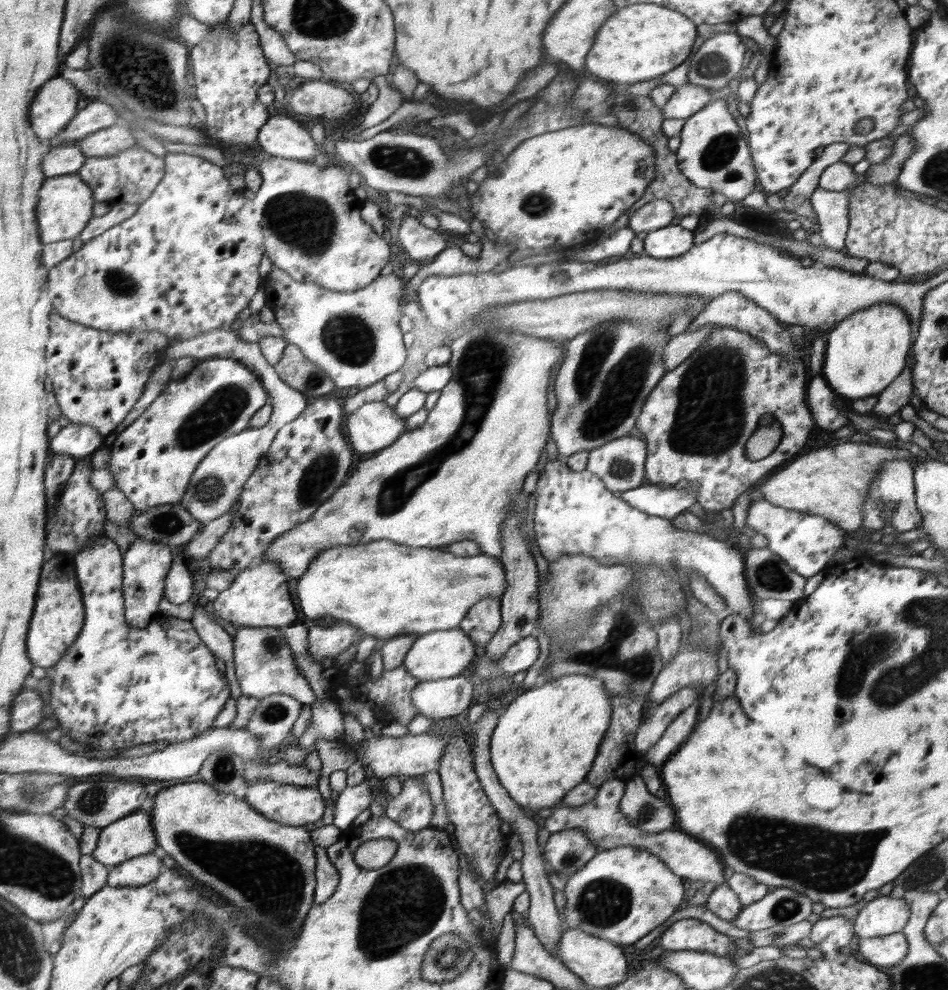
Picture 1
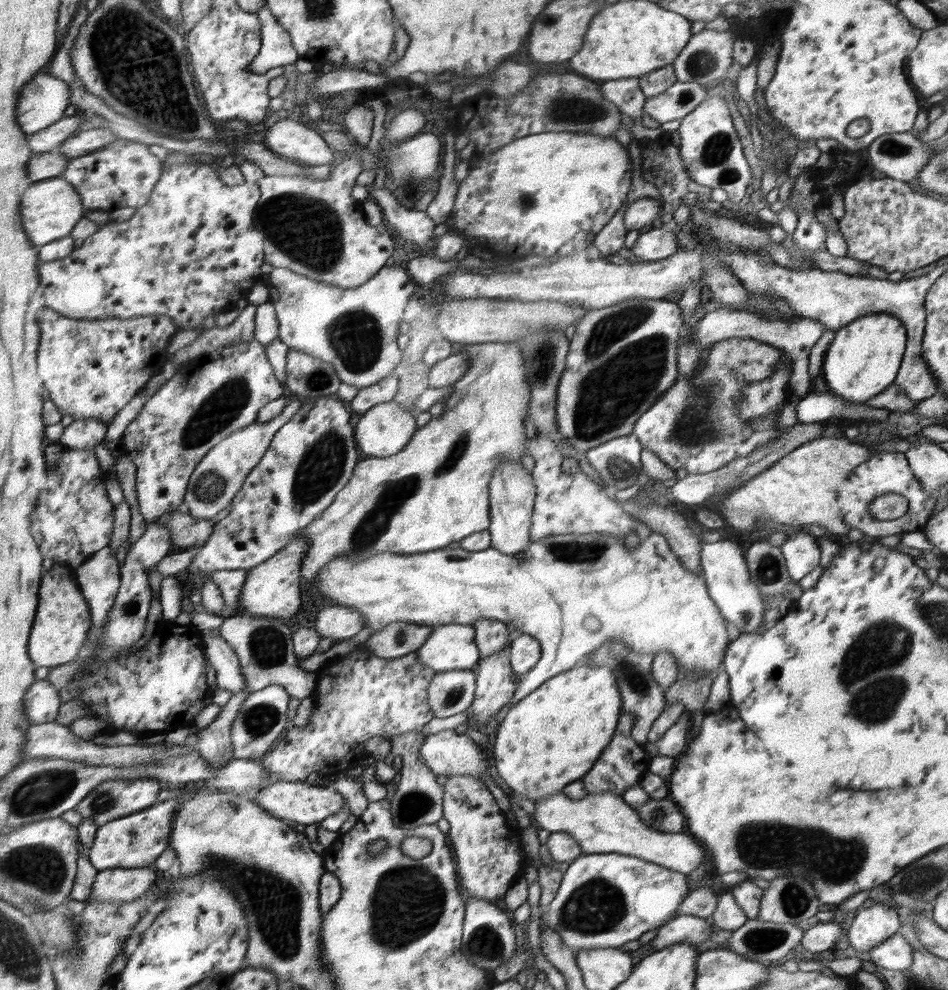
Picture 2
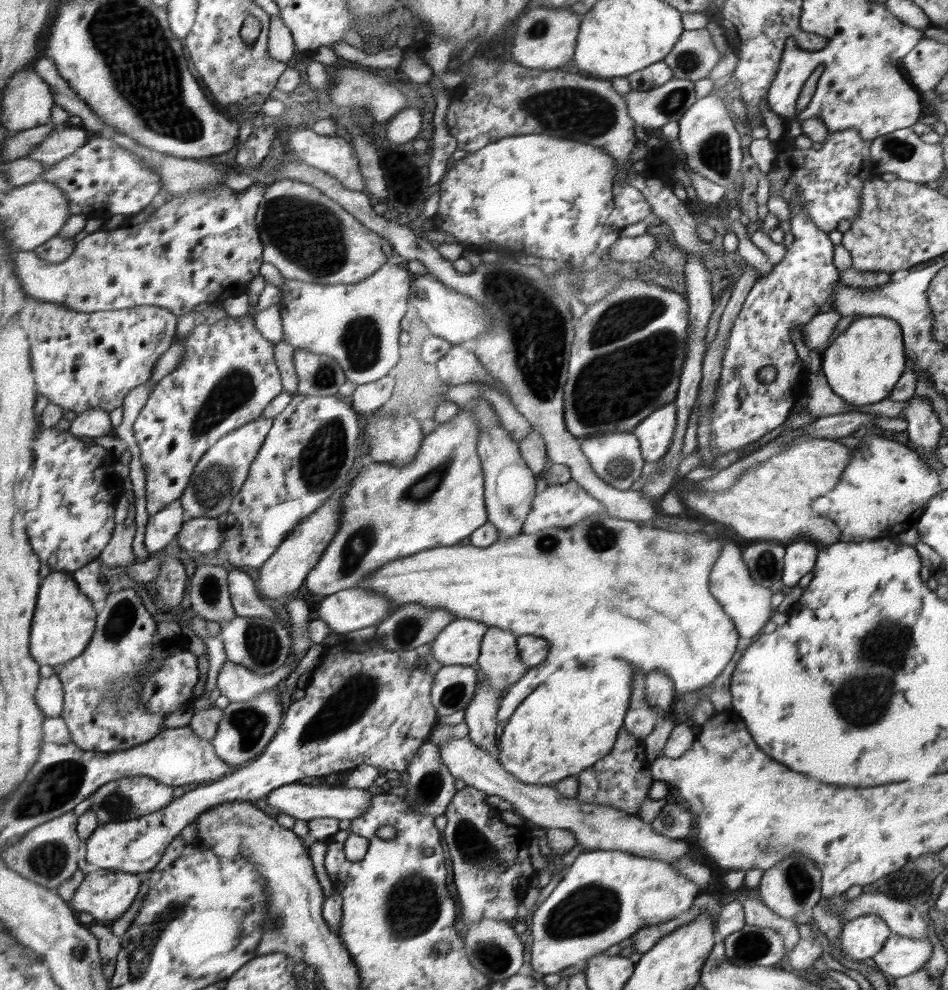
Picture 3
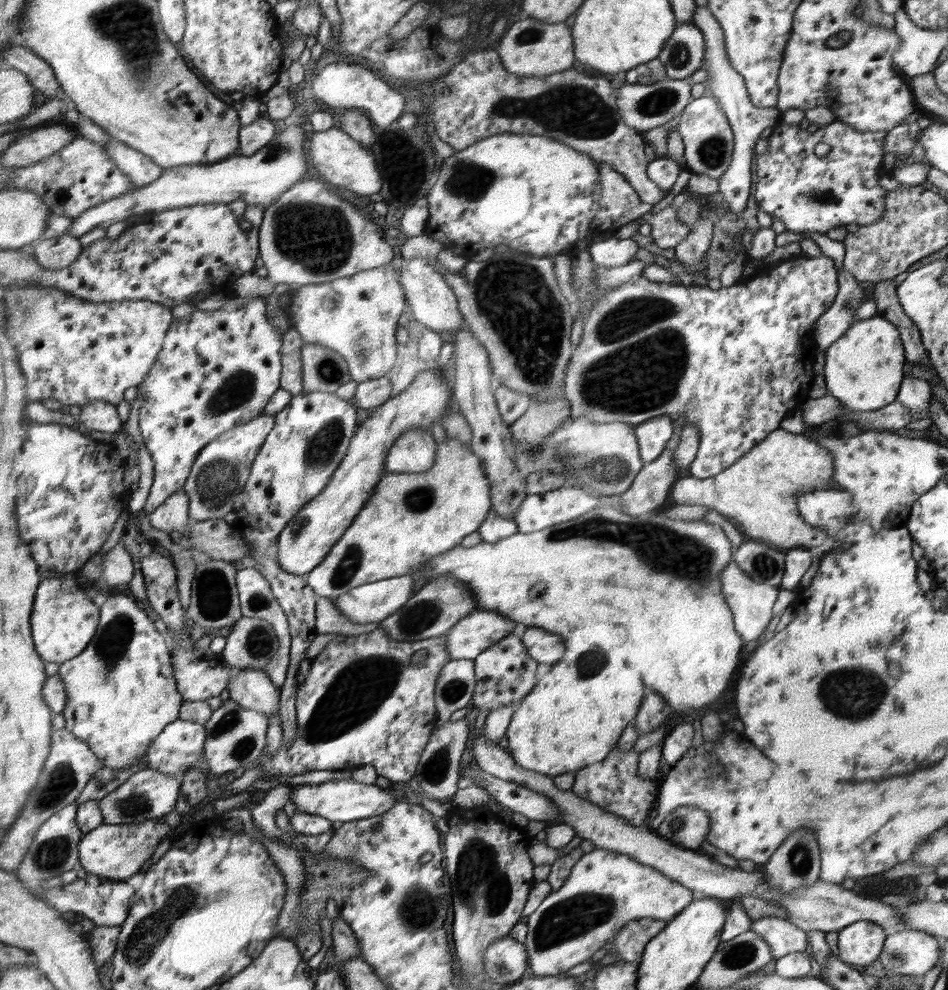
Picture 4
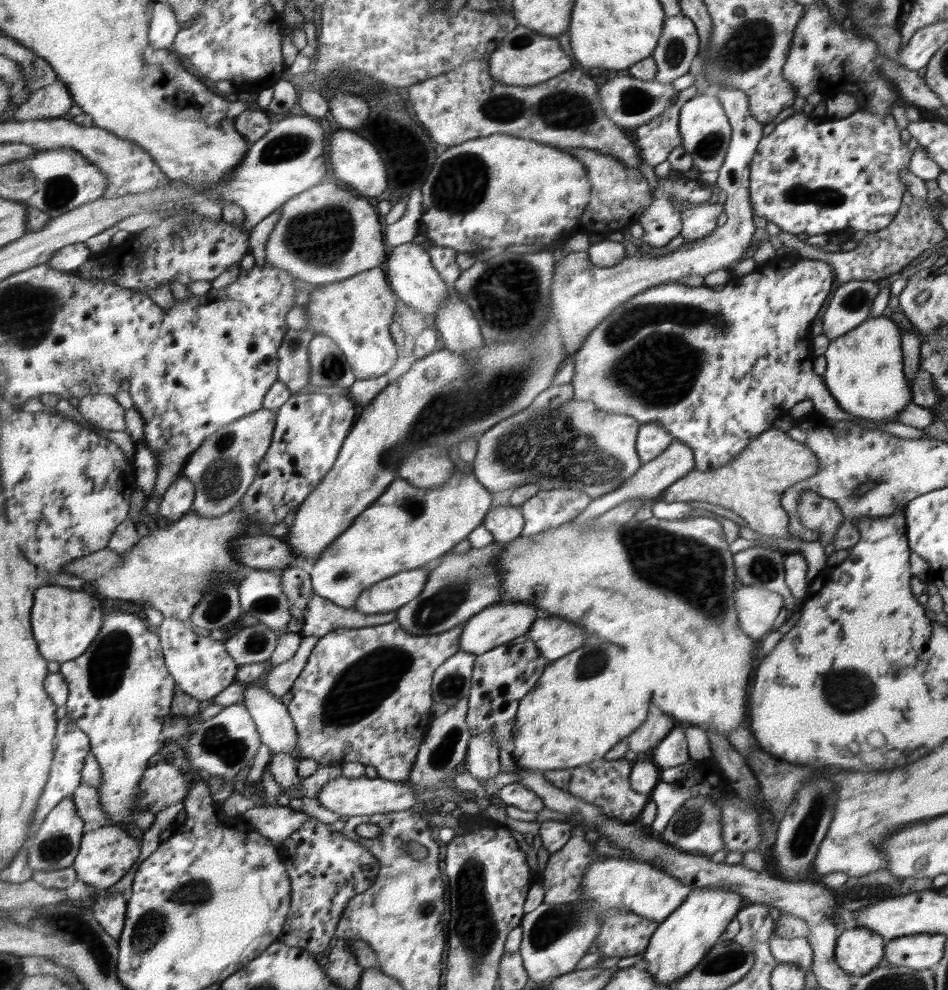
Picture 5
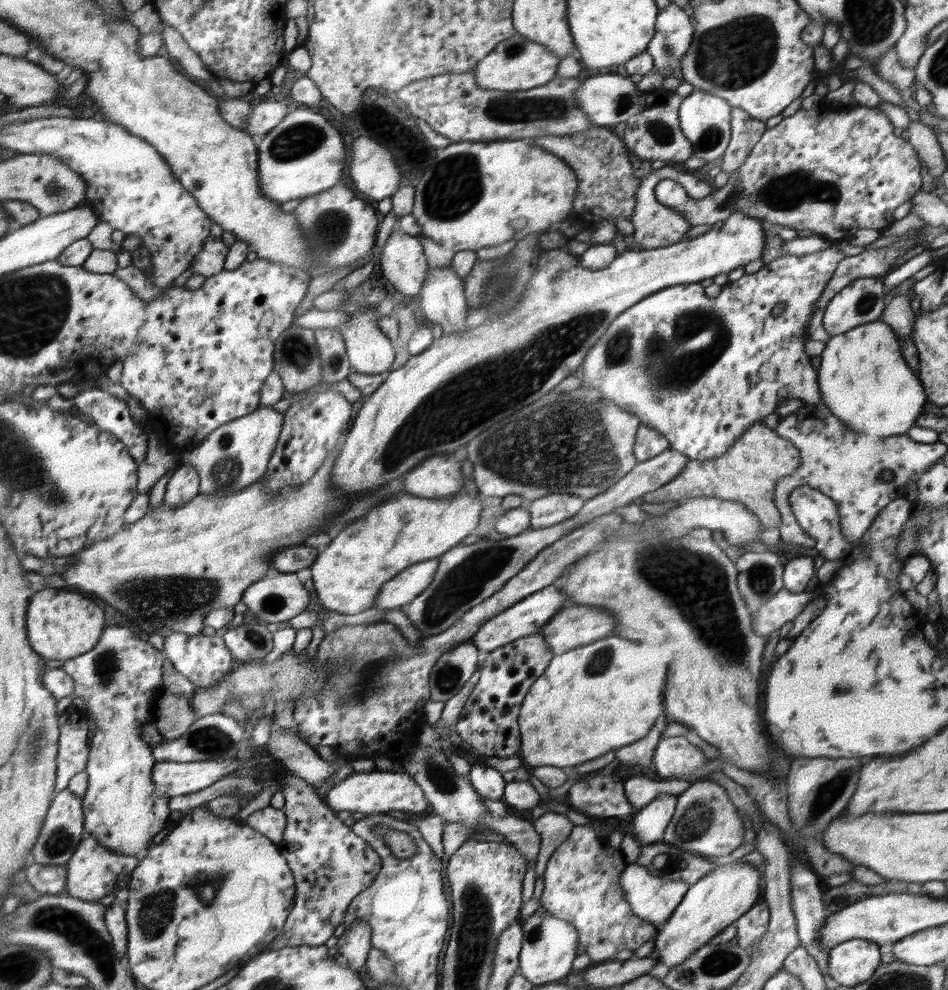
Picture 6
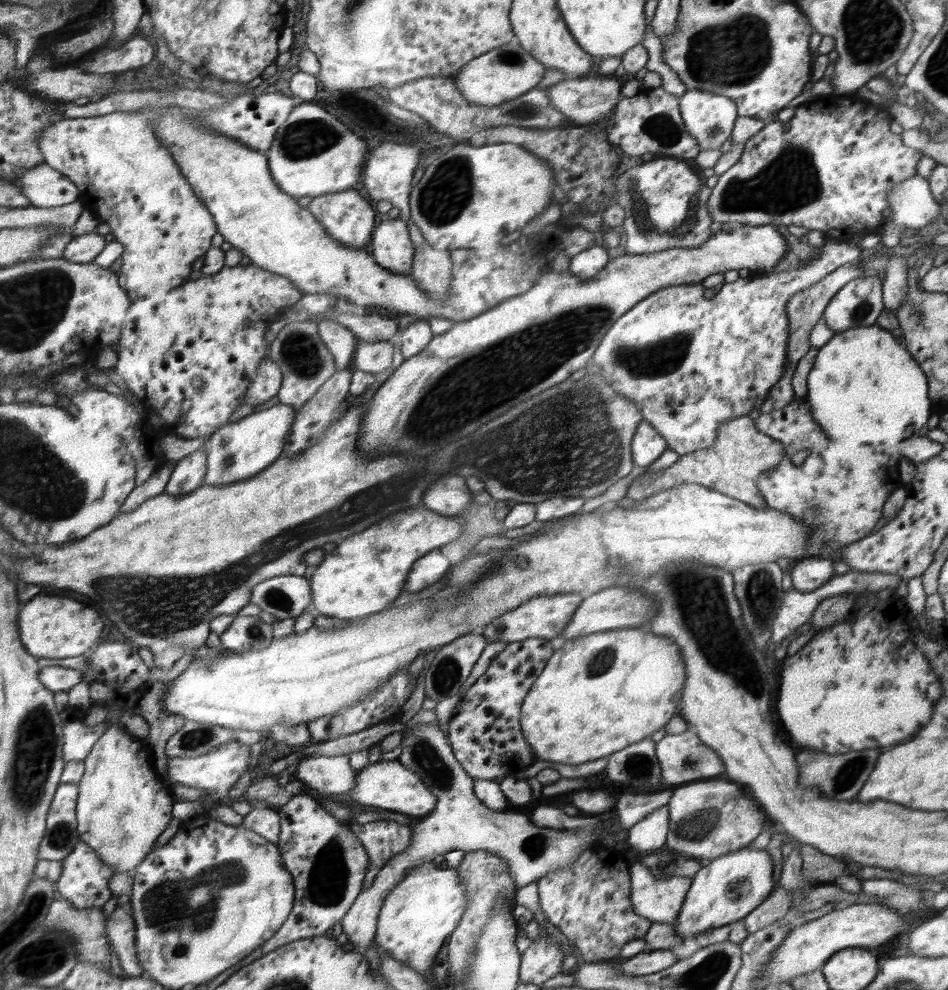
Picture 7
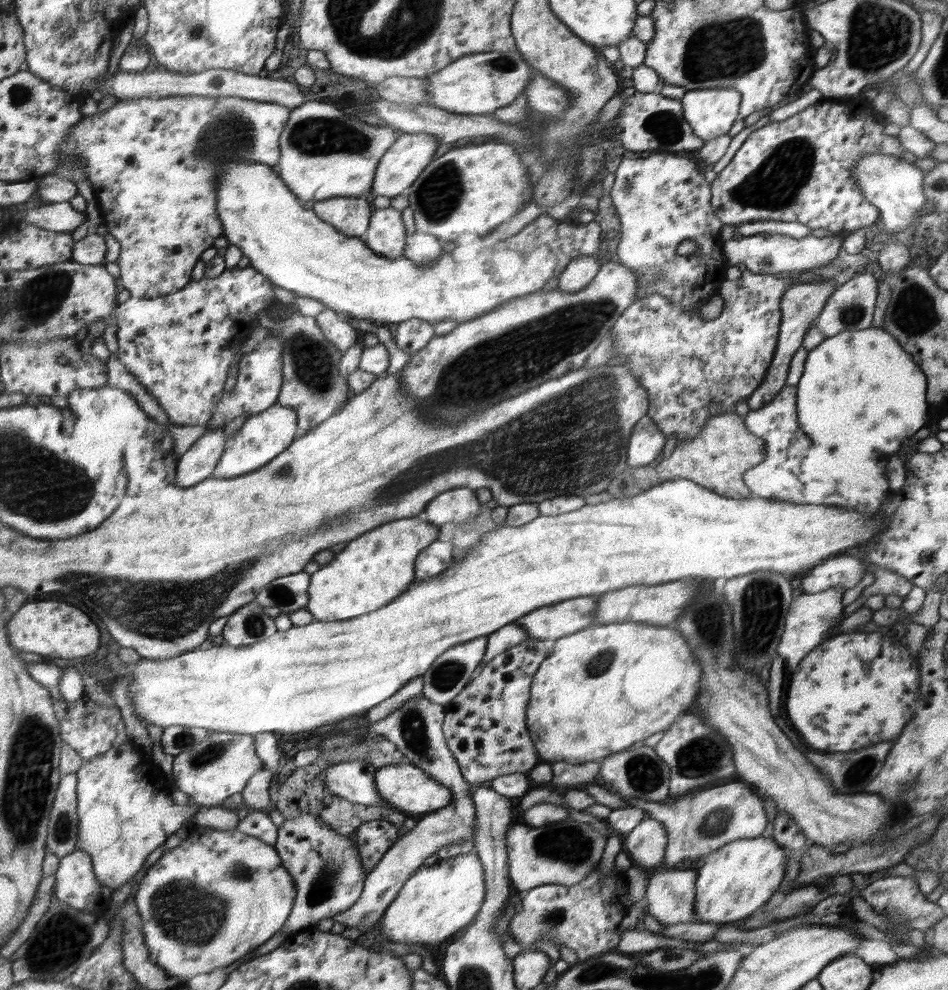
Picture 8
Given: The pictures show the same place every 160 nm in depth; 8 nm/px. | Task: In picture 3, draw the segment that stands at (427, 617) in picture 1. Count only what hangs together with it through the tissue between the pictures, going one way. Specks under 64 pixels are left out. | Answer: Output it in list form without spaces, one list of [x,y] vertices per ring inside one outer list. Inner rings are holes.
[[[603,509],[598,514],[587,516],[582,522],[570,528],[548,527],[534,534],[521,533],[518,536],[507,538],[506,540],[498,540],[486,548],[478,548],[471,544],[462,545],[460,543],[420,551],[407,558],[386,563],[378,572],[374,572],[374,576],[368,576],[368,580],[360,581],[356,587],[379,592],[379,594],[383,594],[386,598],[389,598],[396,607],[402,607],[404,604],[410,604],[412,602],[419,602],[426,608],[443,608],[444,610],[449,610],[458,619],[469,618],[470,620],[477,620],[490,627],[500,627],[502,630],[508,630],[517,636],[530,634],[546,639],[549,644],[547,657],[540,664],[529,668],[517,683],[514,683],[508,688],[506,696],[499,704],[497,712],[497,722],[499,722],[508,720],[512,716],[512,713],[524,702],[524,699],[531,692],[534,692],[534,689],[538,688],[543,683],[543,680],[546,680],[547,676],[556,672],[562,664],[570,662],[572,658],[607,656],[607,659],[626,660],[626,662],[632,664],[632,680],[634,677],[634,668],[640,669],[645,676],[652,671],[662,671],[672,680],[676,699],[686,694],[686,692],[699,690],[703,686],[710,684],[717,676],[720,676],[726,664],[736,654],[736,644],[738,644],[738,638],[740,638],[734,623],[723,611],[721,604],[709,591],[709,576],[723,544],[724,540],[704,536],[701,531],[672,532],[665,528],[652,526],[650,523],[638,524],[632,520],[622,520],[618,517],[609,516],[606,513],[606,509]]]

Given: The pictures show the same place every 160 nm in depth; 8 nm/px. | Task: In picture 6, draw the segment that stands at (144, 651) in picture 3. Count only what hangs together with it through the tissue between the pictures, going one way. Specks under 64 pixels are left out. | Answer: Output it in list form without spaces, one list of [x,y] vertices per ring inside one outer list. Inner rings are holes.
[[[108,626],[108,632],[104,632],[104,640],[100,640],[100,644],[96,644],[96,648],[92,648],[92,652],[86,652],[86,654],[77,656],[75,659],[64,661],[64,665],[61,668],[74,679],[74,688],[71,697],[73,699],[76,697],[81,698],[85,702],[82,713],[87,720],[88,718],[93,718],[95,722],[95,733],[91,738],[89,757],[85,768],[85,771],[88,773],[88,787],[86,788],[86,794],[82,796],[84,834],[90,836],[90,838],[96,838],[102,848],[108,848],[108,850],[112,850],[116,852],[116,854],[140,857],[146,852],[148,840],[152,840],[152,838],[164,828],[164,824],[166,824],[166,820],[168,820],[168,814],[170,814],[170,810],[168,810],[168,806],[166,806],[168,802],[164,802],[162,797],[152,794],[152,790],[156,788],[154,781],[154,764],[156,764],[156,760],[152,758],[152,748],[142,740],[142,734],[140,734],[142,726],[144,726],[144,724],[148,722],[148,718],[150,718],[150,706],[156,702],[158,690],[162,688],[164,655],[162,651],[158,652],[158,650],[154,650],[152,644],[148,644],[148,642],[140,640],[138,636],[134,636],[134,634],[130,632],[130,628],[124,628],[124,626]]]

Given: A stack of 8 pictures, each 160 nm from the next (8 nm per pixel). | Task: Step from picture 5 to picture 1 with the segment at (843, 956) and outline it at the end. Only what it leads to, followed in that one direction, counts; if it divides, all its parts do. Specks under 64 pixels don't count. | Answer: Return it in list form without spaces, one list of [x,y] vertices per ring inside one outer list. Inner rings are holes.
[[[882,894],[860,909],[854,918],[854,932],[859,938],[888,936],[906,927],[910,909],[903,898]]]

